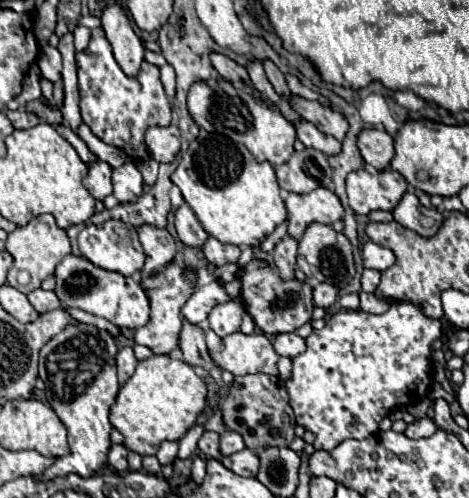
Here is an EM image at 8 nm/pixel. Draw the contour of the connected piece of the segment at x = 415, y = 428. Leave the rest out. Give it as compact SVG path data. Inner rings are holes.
M425 417L425 419L417 419L415 423L411 423L405 429L405 435L409 439L423 439L423 437L431 437L435 431L437 431L437 425Z

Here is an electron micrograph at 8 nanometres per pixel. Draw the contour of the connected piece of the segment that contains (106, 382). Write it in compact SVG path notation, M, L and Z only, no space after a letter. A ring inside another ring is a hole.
M85 323L65 327L41 349L39 377L45 381L45 397L61 423L67 427L69 441L69 455L55 459L49 467L49 475L47 471L45 475L41 473L41 481L51 481L71 473L91 477L107 461L111 447L109 433L113 429L109 423L109 409L119 391L117 371L113 365L115 355L115 339L107 331L99 331L97 327Z

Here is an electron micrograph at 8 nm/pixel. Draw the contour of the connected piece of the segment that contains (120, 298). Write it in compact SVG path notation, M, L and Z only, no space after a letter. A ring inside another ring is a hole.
M67 255L55 269L55 295L65 307L81 309L99 317L105 317L117 327L129 327L137 329L149 321L149 299L145 297L145 291L133 277L125 277L115 271L101 269L93 265L85 257Z

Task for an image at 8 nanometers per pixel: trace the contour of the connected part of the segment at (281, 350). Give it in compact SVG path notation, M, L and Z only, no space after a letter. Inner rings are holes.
M279 333L273 339L273 347L281 357L297 357L297 353L305 351L305 339L297 333Z

